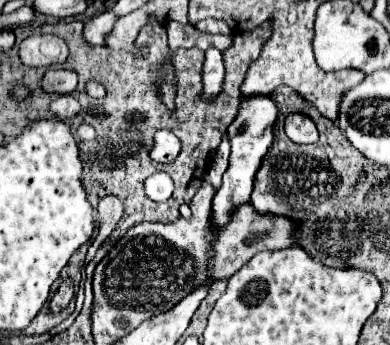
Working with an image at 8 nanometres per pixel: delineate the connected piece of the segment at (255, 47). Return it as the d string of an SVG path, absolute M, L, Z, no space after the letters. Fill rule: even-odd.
M80 20L46 24L46 26L38 26L38 28L18 26L16 28L16 40L22 42L26 36L44 32L44 34L56 34L56 36L64 38L68 48L70 48L70 56L64 64L60 64L60 68L74 70L78 74L78 78L80 78L78 88L72 92L72 96L76 100L80 100L82 110L84 110L84 120L88 116L88 122L96 128L96 150L82 158L82 184L84 184L84 190L88 192L90 204L96 208L96 204L100 202L102 196L106 196L106 194L118 196L124 204L122 226L126 224L128 228L134 226L136 222L144 222L144 220L148 220L148 222L172 222L180 216L178 208L182 204L188 204L192 200L192 196L198 192L198 188L204 180L210 156L216 152L228 124L232 122L232 116L236 114L236 104L242 96L240 86L246 78L246 72L248 72L250 64L256 62L256 58L260 58L260 52L264 48L266 40L272 36L272 24L266 22L258 28L254 28L252 32L242 32L242 34L234 36L232 46L228 50L224 50L224 54L222 54L224 66L226 66L222 92L216 94L212 100L202 98L202 88L204 88L202 64L204 64L206 54L200 48L172 52L168 46L168 40L166 40L166 28L162 24L146 24L138 32L138 38L134 42L134 46L136 46L134 50L138 50L140 46L148 46L150 48L148 58L136 56L134 50L114 52L108 46L92 46L84 40L82 28L84 28L84 22L80 22ZM170 60L172 60L174 76L176 76L176 108L174 110L168 110L156 92L156 72L160 72L162 64L166 64ZM88 80L96 80L106 88L106 98L102 102L98 102L98 100L94 102L86 94L86 82ZM92 104L100 104L104 108L102 118L94 118L86 112L86 108ZM134 110L142 114L142 120L128 122L126 114L130 114ZM158 130L172 130L182 142L182 150L174 162L156 166L158 170L164 170L172 176L172 180L176 182L176 188L174 188L174 194L162 204L146 198L142 202L144 210L140 212L140 194L144 194L144 182L140 184L140 164L158 164L150 158L150 150L154 144L152 140L154 140L154 134Z

